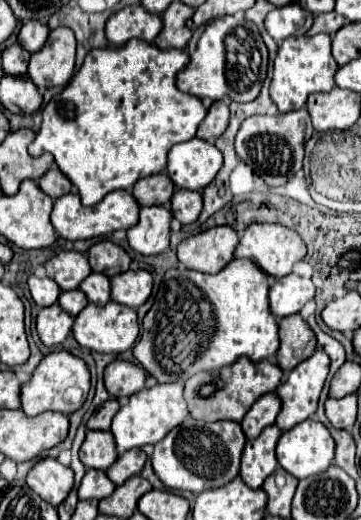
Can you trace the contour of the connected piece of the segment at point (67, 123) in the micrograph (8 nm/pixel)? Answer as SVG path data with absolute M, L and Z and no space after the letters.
M131 39L117 49L91 49L69 85L45 105L41 129L29 145L29 155L39 157L41 153L51 153L61 173L77 187L83 205L97 205L107 193L129 189L141 177L163 171L169 149L175 143L193 139L199 123L207 115L201 99L181 93L175 85L177 73L187 63L189 55L185 51L163 51L141 39Z

